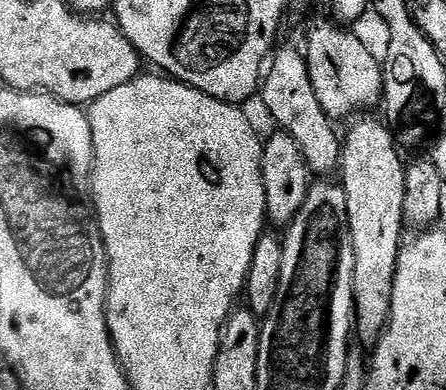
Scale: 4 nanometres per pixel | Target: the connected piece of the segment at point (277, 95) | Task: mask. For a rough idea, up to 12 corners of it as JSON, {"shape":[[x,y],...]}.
{"shape":[[271,55],[264,106],[313,175],[335,175],[341,135],[318,104],[307,57]]}

